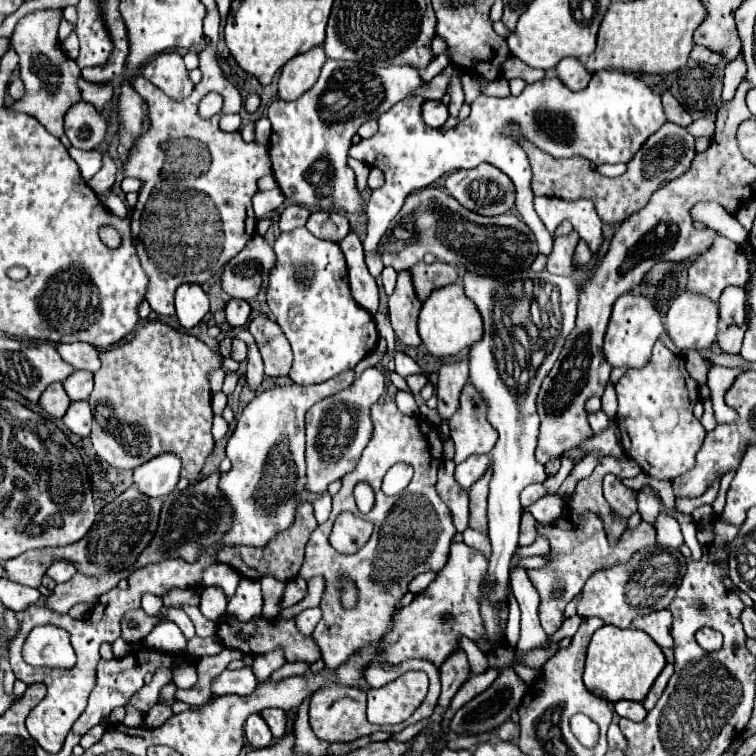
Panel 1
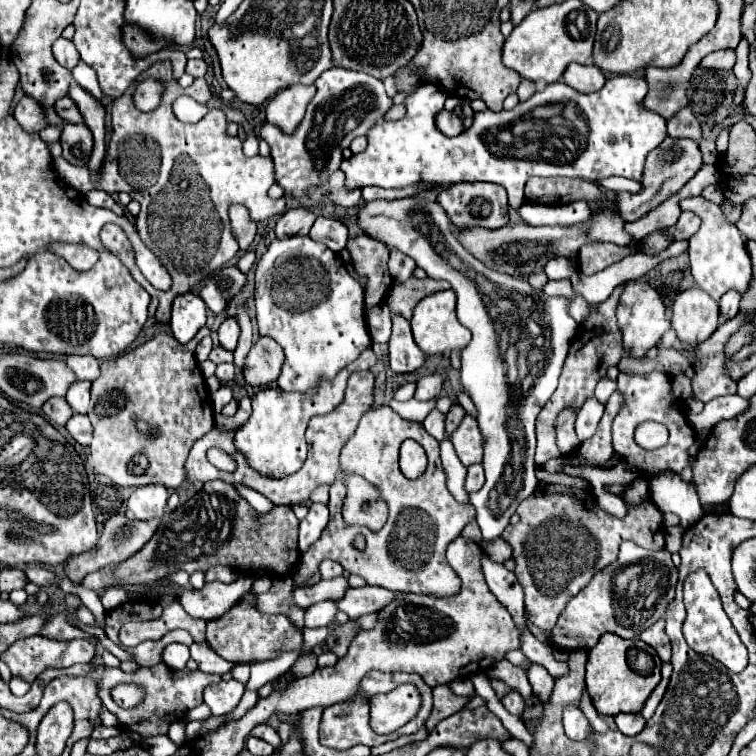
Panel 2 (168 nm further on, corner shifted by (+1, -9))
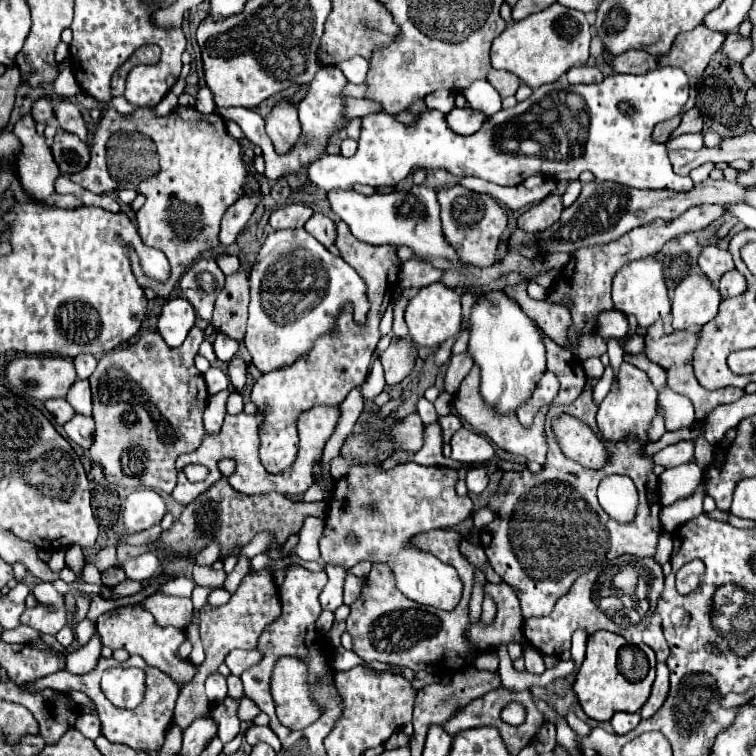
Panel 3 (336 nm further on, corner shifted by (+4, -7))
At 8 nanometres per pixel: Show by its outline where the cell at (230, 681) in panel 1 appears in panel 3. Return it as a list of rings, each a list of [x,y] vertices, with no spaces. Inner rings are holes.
[[[214,673],[206,679],[206,697],[210,703],[222,703],[226,697],[226,679],[220,673]]]

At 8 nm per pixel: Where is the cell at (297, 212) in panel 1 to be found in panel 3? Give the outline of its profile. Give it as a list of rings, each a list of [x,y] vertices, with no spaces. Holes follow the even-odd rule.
[[[294,203],[294,205],[284,205],[280,209],[276,209],[270,215],[270,225],[272,229],[298,229],[304,227],[304,223],[312,217],[312,209],[302,205],[302,203]]]

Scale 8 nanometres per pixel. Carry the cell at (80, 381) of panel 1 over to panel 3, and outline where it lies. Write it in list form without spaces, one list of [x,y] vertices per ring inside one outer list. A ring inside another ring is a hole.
[[[76,381],[70,387],[66,399],[74,407],[76,413],[86,415],[86,417],[92,415],[92,397],[90,397],[90,385],[88,385],[88,381]]]

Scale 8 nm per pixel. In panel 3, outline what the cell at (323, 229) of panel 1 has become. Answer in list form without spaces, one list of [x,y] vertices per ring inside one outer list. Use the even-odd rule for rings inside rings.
[[[314,213],[312,219],[304,225],[304,229],[306,229],[310,235],[314,235],[324,247],[334,245],[334,241],[336,241],[336,225],[334,225],[332,219],[328,219],[328,217],[322,215],[322,213]]]

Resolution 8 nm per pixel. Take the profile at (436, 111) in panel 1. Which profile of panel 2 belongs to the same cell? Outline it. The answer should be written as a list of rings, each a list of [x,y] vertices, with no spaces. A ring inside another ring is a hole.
[[[439,111],[437,117],[435,117],[435,125],[447,137],[455,137],[455,135],[459,135],[463,131],[461,119],[451,111]]]

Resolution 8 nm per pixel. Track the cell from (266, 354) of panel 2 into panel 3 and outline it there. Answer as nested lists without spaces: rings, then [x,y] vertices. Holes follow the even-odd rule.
[[[238,355],[228,363],[228,377],[230,377],[230,383],[232,383],[234,391],[240,391],[244,387],[246,369],[248,369],[248,363],[242,357],[238,357]]]

